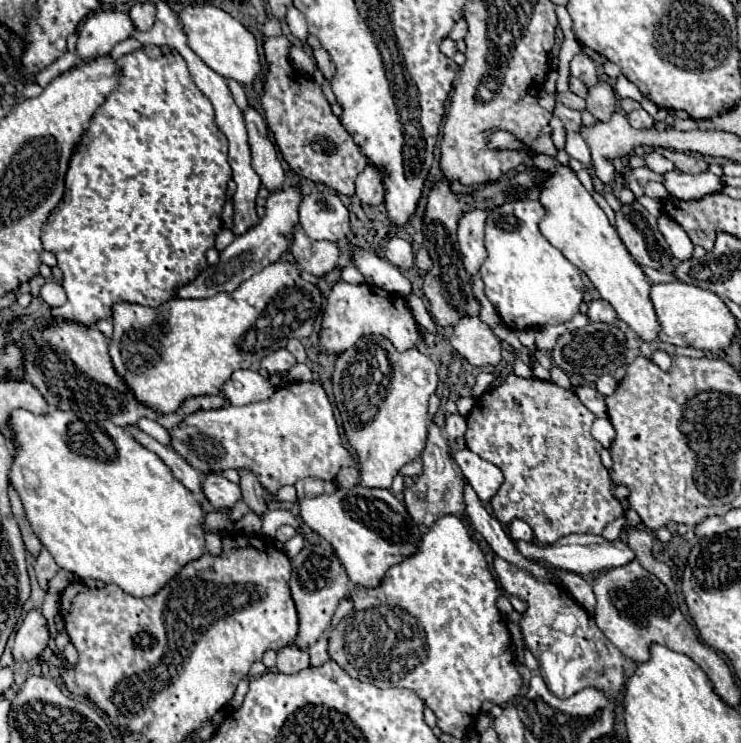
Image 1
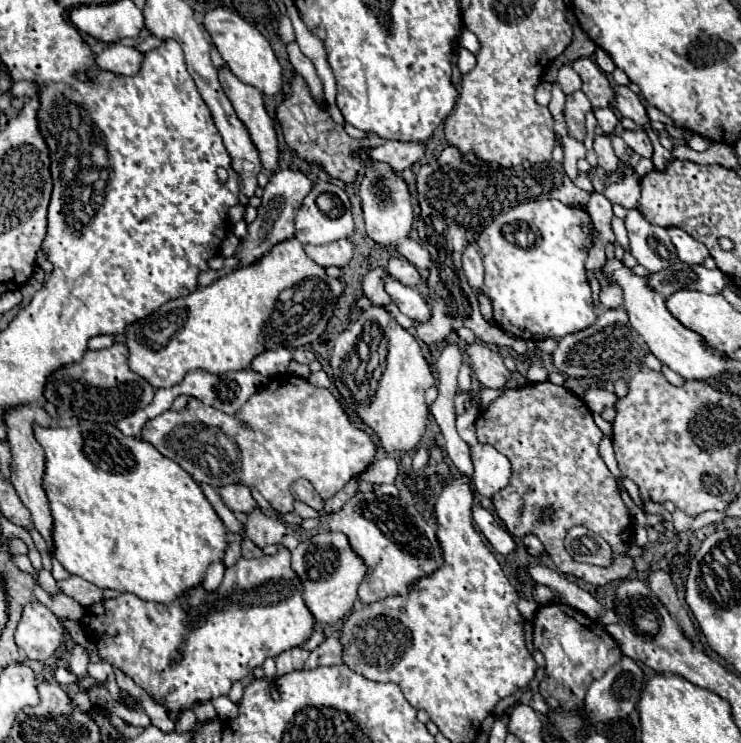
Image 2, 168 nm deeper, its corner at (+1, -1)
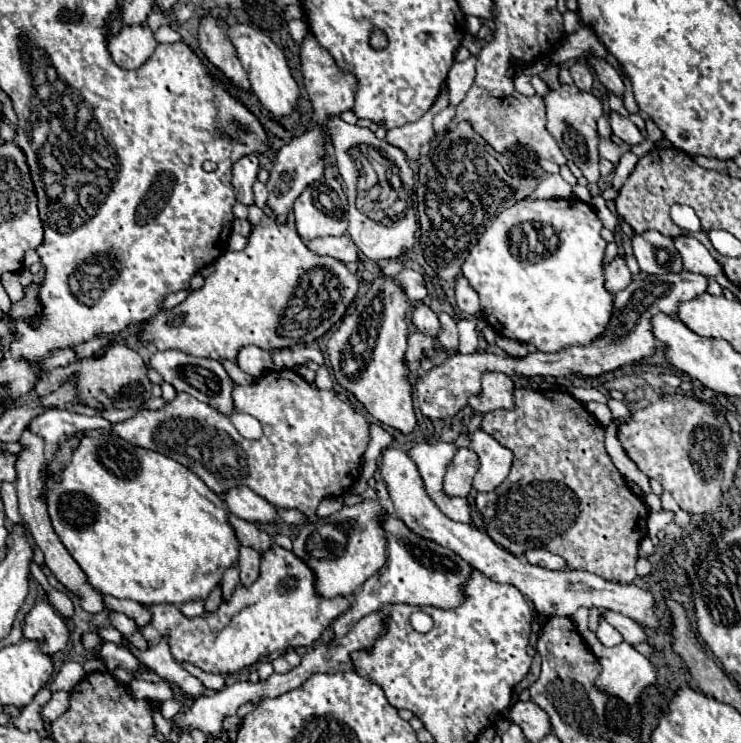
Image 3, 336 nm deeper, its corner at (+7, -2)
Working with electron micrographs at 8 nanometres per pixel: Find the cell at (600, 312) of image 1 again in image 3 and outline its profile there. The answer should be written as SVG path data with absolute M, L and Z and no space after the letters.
M616 257L604 271L604 279L606 279L606 289L610 293L618 293L622 291L630 281L632 281L632 273L626 267L626 261L622 257Z

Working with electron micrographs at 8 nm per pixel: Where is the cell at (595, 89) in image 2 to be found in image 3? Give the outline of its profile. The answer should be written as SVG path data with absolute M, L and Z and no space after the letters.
M574 63L572 67L570 67L570 73L572 73L572 79L574 79L574 83L576 83L576 87L580 89L580 91L592 91L592 83L594 83L594 75L592 75L592 71L590 71L590 67L586 67L586 65L582 65L582 63Z

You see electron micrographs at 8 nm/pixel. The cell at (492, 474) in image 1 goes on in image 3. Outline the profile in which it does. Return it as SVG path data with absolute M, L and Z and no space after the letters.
M474 431L470 449L478 455L480 459L480 469L474 475L474 489L480 493L494 491L510 473L512 467L512 451L502 447L496 439L486 435L484 431Z

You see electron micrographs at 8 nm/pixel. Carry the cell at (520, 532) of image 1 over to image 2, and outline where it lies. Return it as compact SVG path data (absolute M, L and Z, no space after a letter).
M528 534L528 536L524 536L524 546L526 546L526 550L532 554L532 556L536 556L536 558L540 558L542 554L544 554L544 546L542 546L542 542L536 538L536 536L532 536L532 534Z

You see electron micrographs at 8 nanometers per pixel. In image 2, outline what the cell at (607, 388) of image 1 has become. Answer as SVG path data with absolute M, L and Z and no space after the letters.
M594 388L594 390L588 390L584 394L584 402L588 404L588 408L592 412L598 412L602 414L604 408L610 408L616 404L616 394L614 392L608 392L608 390L602 390L602 388Z

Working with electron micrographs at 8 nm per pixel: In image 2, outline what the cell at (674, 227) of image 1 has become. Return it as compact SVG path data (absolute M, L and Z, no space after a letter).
M668 228L668 234L678 250L678 258L684 262L684 264L702 264L710 254L708 254L708 248L694 240L688 232L680 230L680 228Z

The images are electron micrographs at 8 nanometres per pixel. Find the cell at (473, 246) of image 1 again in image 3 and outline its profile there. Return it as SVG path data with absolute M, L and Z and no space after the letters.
M458 277L456 281L456 305L470 313L470 315L476 315L480 311L480 299L478 299L478 293L470 287L468 279L466 277Z

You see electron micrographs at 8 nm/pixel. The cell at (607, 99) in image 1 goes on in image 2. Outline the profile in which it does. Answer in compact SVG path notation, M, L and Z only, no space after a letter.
M604 108L604 110L596 110L594 114L596 114L596 118L598 118L598 124L602 126L602 130L604 130L606 134L612 134L612 132L616 130L618 118L614 116L614 112L612 112L612 110Z

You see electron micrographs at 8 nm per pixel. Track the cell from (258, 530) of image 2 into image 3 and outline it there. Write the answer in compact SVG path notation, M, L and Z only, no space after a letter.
M240 547L240 583L242 585L250 585L256 581L258 577L258 569L260 569L260 551L252 549L252 547Z

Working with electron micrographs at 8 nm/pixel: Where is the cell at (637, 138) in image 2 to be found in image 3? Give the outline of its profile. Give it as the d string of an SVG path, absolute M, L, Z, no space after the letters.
M610 113L610 119L608 121L612 125L612 133L616 137L620 137L624 143L638 145L638 143L644 141L644 135L638 131L638 127L630 119L626 119L626 117L618 115L618 113Z

